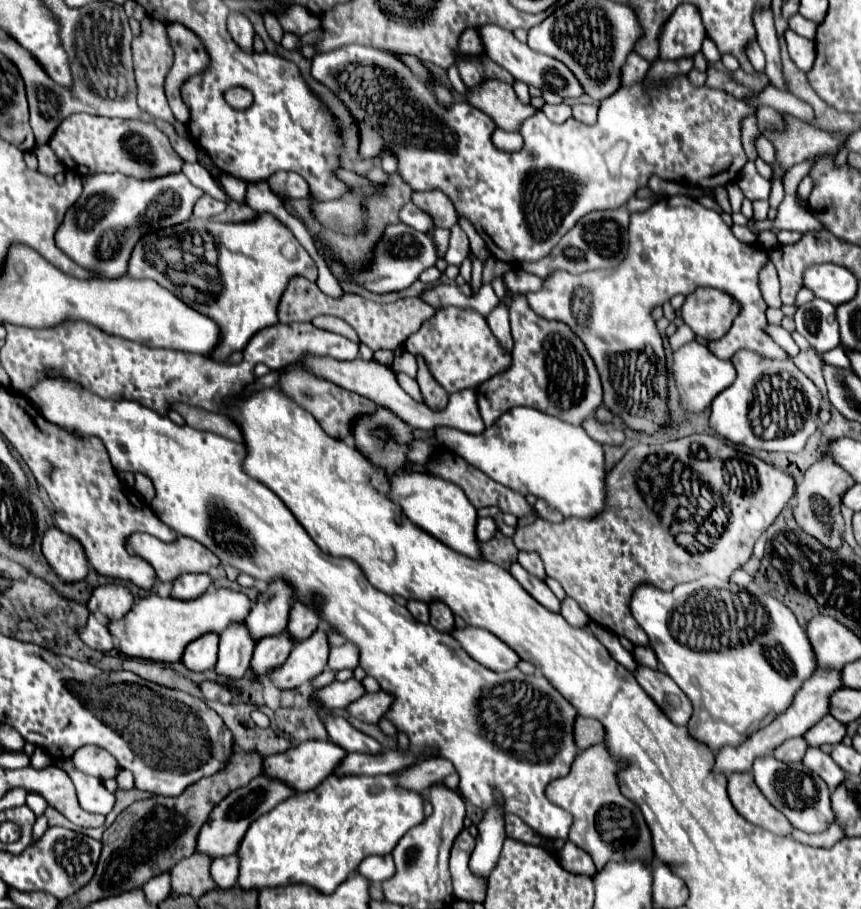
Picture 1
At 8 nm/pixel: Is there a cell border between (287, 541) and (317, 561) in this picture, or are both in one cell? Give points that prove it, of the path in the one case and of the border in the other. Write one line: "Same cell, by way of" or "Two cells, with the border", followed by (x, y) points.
Same cell, by way of (303, 549)

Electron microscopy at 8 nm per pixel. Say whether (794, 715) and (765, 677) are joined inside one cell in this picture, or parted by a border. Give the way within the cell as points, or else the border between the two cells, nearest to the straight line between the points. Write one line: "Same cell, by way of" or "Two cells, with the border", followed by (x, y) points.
Two cells, with the border (745, 741), (768, 723), (771, 723), (791, 705), (795, 694), (803, 685), (803, 682), (810, 678), (816, 669)

